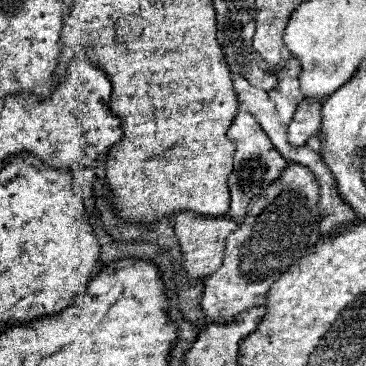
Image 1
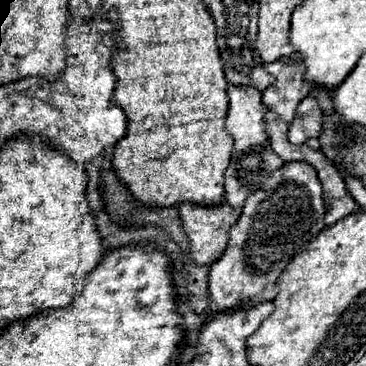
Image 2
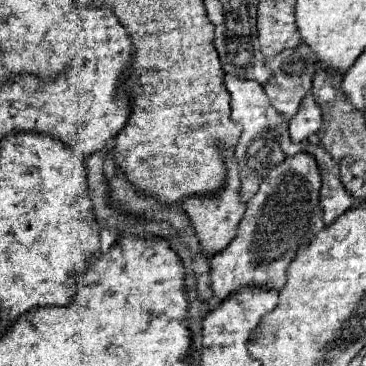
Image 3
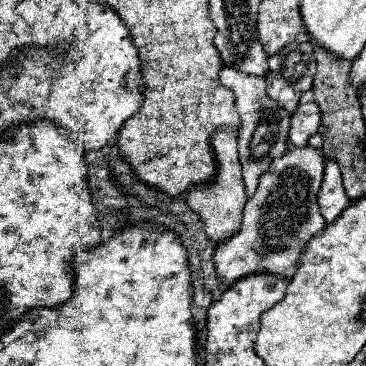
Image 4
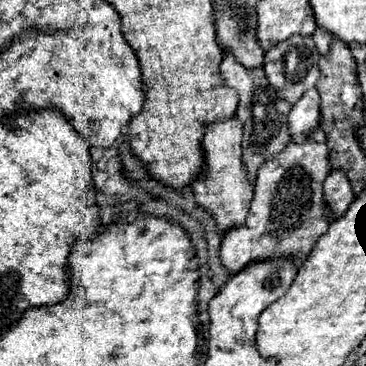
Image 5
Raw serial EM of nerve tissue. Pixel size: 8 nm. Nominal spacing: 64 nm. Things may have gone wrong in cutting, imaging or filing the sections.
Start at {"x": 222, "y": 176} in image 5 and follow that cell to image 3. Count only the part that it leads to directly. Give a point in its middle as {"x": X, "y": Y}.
{"x": 214, "y": 220}

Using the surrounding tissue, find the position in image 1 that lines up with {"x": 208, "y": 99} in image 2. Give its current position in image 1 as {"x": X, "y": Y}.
{"x": 210, "y": 97}

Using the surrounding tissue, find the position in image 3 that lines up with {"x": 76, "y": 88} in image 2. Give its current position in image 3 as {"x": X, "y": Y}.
{"x": 75, "y": 92}

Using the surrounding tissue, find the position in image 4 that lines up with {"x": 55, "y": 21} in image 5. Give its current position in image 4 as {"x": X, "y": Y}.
{"x": 53, "y": 24}

